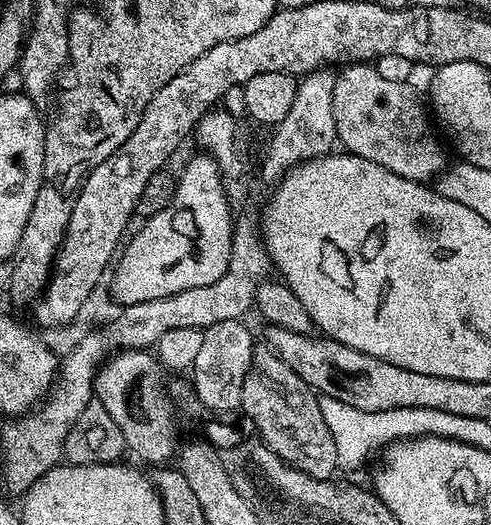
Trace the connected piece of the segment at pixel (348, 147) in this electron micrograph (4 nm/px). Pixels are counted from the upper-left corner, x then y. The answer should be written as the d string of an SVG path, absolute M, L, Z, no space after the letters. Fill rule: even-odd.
M362 63L345 66L339 72L334 89L334 121L339 146L347 154L374 161L416 183L435 180L446 167L444 151L432 132L429 112L426 107L424 112L420 99L407 83L386 81L375 66Z

